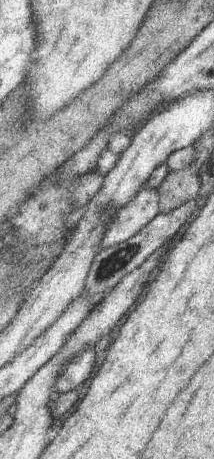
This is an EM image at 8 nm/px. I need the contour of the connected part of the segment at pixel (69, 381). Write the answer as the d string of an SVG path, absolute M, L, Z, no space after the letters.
M88 348L78 358L74 358L58 378L55 391L60 394L70 393L77 387L88 384L87 379L95 371L95 353L93 348Z

